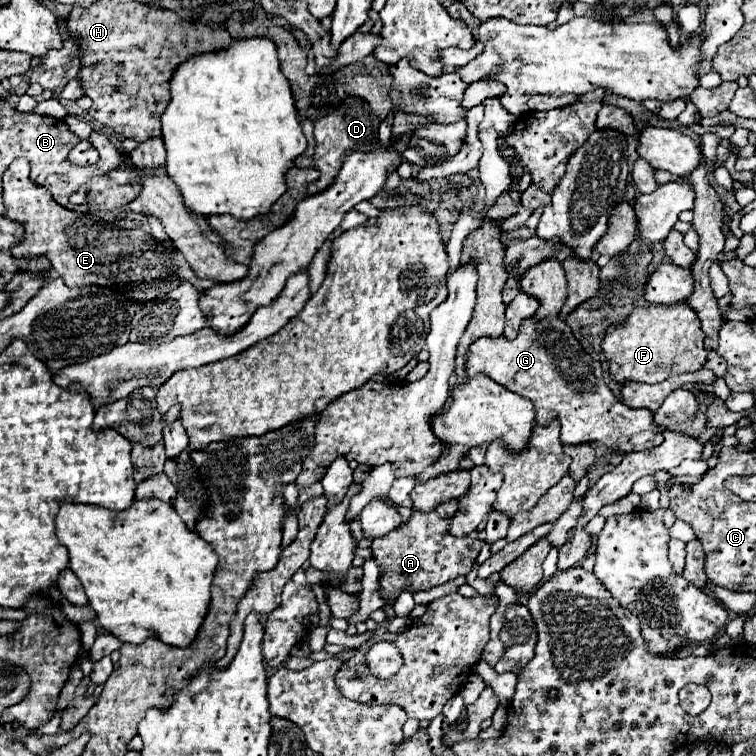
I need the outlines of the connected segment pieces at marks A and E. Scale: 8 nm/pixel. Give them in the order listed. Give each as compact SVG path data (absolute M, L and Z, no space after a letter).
M446 500L446 504L440 504L438 508L434 508L434 512L412 512L410 520L404 526L400 526L400 530L394 530L372 542L374 558L382 570L382 598L396 598L402 590L430 590L470 572L472 562L480 554L484 542L474 538L454 538L448 534L448 518L456 512L456 508L456 500Z
M24 158L14 160L4 172L6 218L20 222L26 230L26 240L22 240L22 244L14 244L14 248L10 250L14 258L46 256L52 262L52 268L70 288L82 284L134 284L134 300L138 304L156 300L158 296L168 292L178 282L178 278L190 280L200 290L208 290L214 286L210 284L210 280L196 278L180 252L166 252L150 234L142 230L118 228L92 212L82 214L58 206L50 192L40 184L36 186L28 178L28 174L30 164Z

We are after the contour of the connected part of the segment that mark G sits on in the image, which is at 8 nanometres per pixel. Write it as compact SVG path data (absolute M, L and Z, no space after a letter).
M530 316L522 320L516 340L508 340L506 336L476 340L470 352L466 352L466 374L486 374L510 392L532 400L536 410L534 420L540 426L558 418L564 444L596 442L610 450L636 452L662 442L662 428L654 422L652 412L646 408L628 408L612 394L602 380L602 364L582 350L568 322L560 316L550 320L536 320L536 316Z

